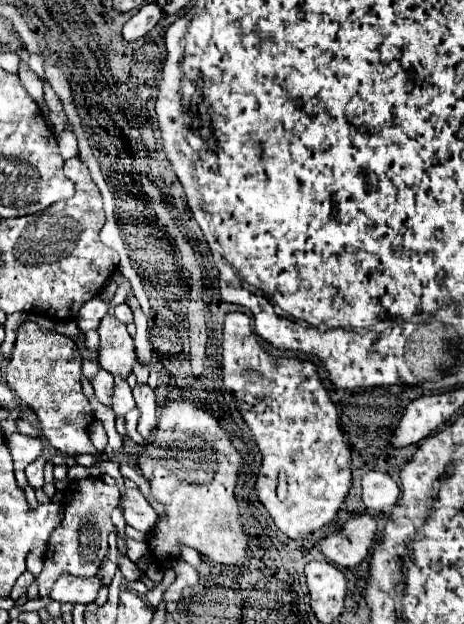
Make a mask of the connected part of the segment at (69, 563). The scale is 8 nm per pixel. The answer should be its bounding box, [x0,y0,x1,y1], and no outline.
[38,477,120,597]

